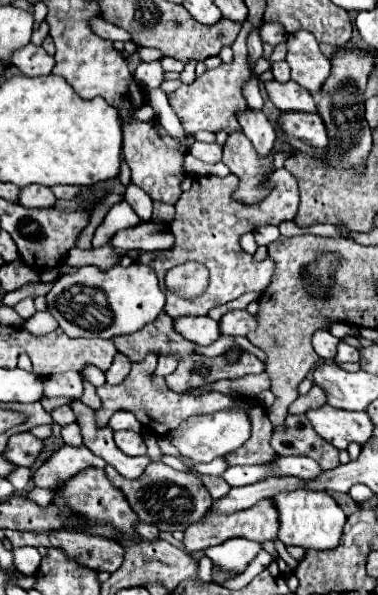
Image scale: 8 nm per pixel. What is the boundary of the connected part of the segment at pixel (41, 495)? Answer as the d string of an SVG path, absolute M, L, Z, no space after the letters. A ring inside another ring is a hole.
M35 487L25 497L31 499L31 501L35 501L39 507L47 507L51 503L53 495L55 495L55 489L39 489L39 487Z

